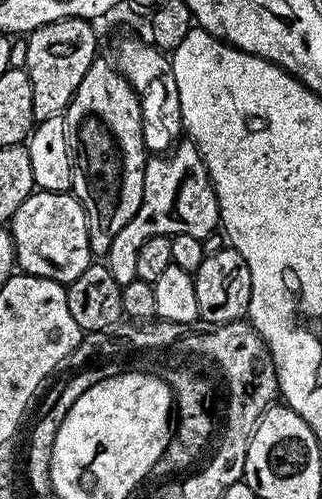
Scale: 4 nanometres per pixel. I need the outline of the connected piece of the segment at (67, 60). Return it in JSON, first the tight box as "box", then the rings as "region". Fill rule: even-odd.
{"box":[24,18,97,123],"region":[[[63,18],[28,33],[24,69],[31,80],[34,95],[32,114],[36,123],[60,115],[68,108],[83,75],[97,59],[97,36],[93,27],[95,26],[88,20]]]}

